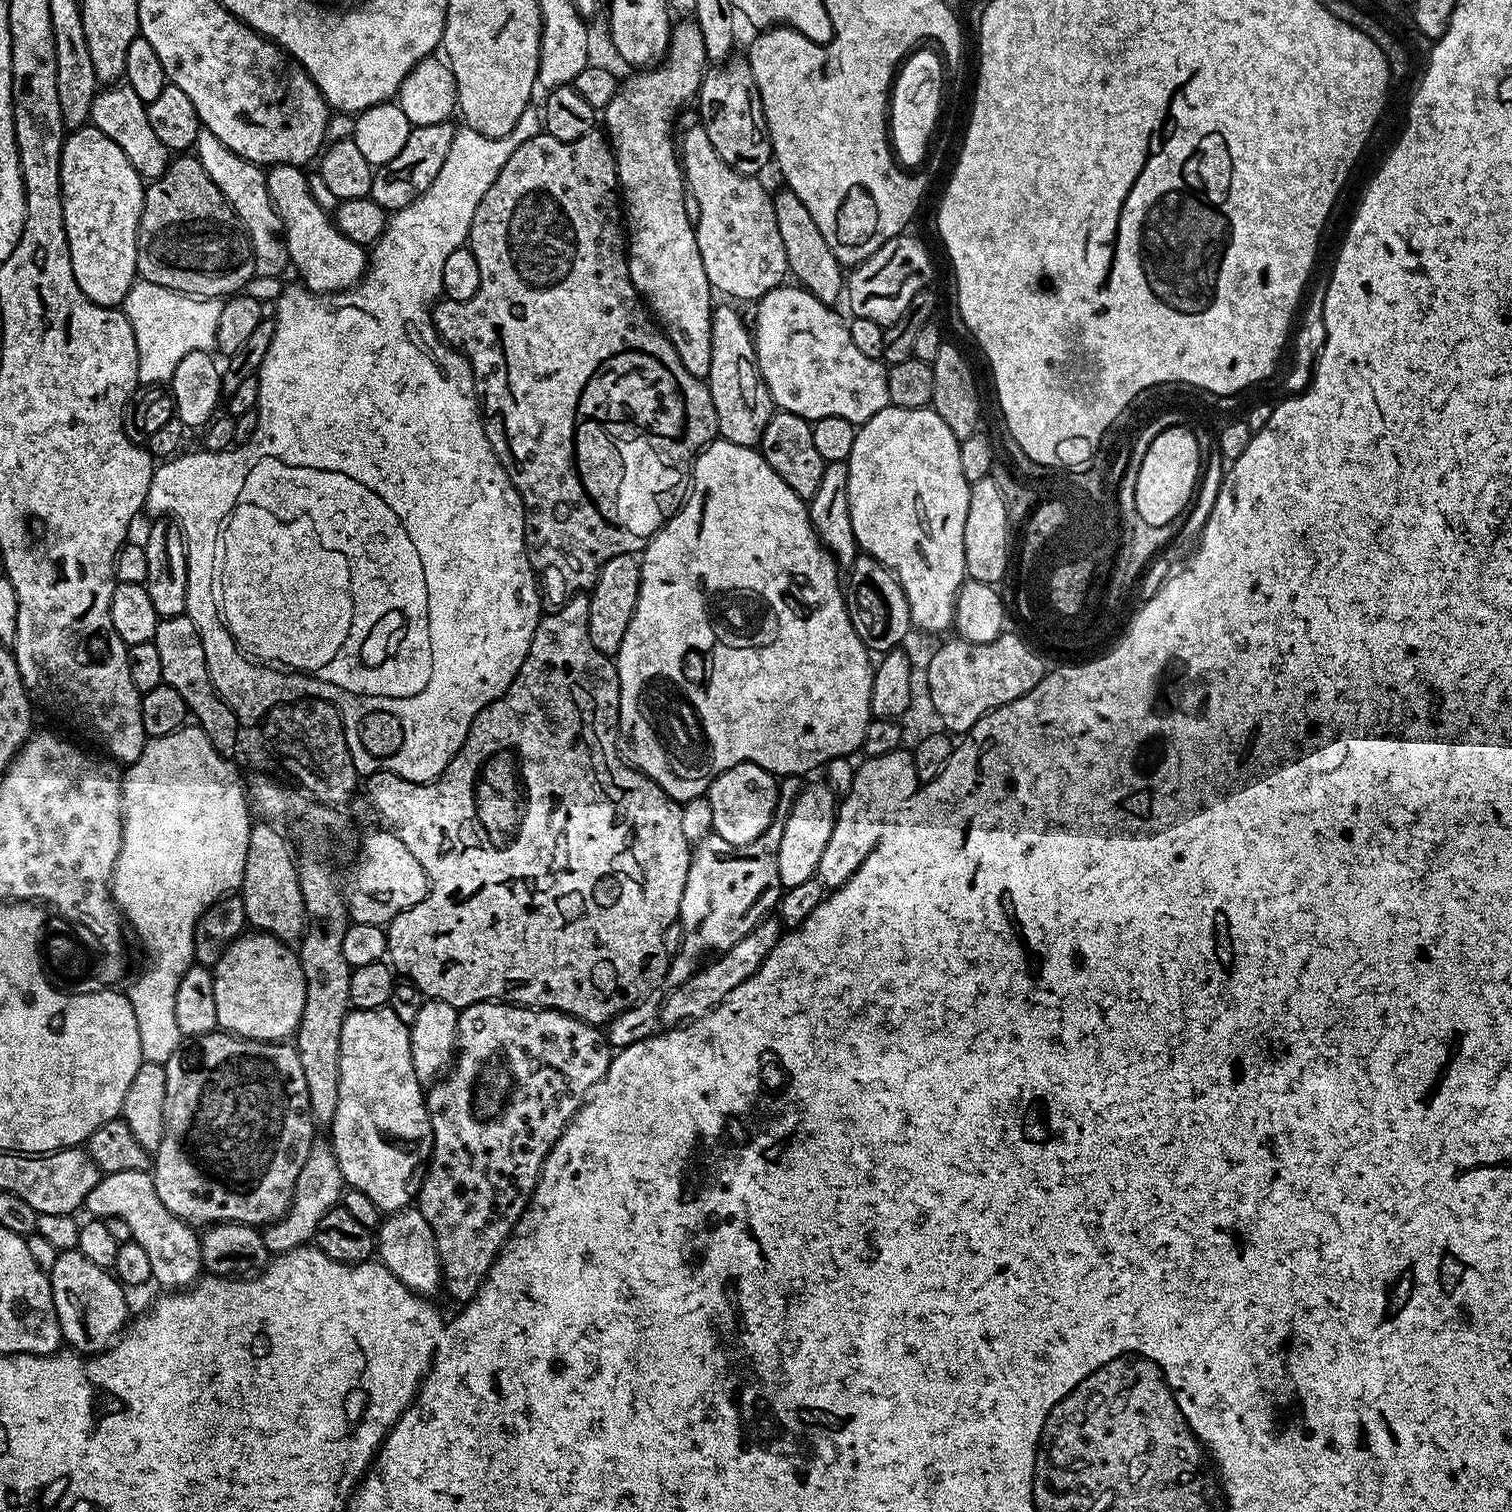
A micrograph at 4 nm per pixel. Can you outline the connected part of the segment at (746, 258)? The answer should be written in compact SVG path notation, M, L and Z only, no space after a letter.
M700 122L694 124L693 128L685 130L684 141L682 139L679 141L678 155L682 161L687 191L694 201L694 227L698 254L702 258L702 266L706 266L706 278L717 293L725 292L728 295L725 297L733 301L758 302L770 290L781 287L789 275L786 246L782 246L782 234L778 234L772 196L762 188L755 177L744 175L724 162L710 142L703 125Z

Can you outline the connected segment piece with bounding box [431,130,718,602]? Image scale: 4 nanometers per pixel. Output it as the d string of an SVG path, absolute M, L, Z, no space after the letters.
M593 130L570 142L541 134L519 144L498 174L494 186L482 194L482 202L478 202L478 210L474 210L474 222L468 231L466 244L474 258L478 258L478 290L469 300L441 299L431 309L432 325L445 344L468 358L472 376L476 379L476 391L482 401L488 441L526 509L524 541L528 557L533 568L542 573L543 595L555 602L563 602L570 596L591 589L600 574L600 567L607 560L632 552L640 540L644 542L656 535L666 519L666 512L660 509L660 499L671 490L672 480L678 479L680 472L687 473L700 451L717 439L714 402L707 383L682 366L678 350L674 350L668 335L650 315L630 278L626 228L622 223L622 200L618 195L616 179L616 153L603 131Z

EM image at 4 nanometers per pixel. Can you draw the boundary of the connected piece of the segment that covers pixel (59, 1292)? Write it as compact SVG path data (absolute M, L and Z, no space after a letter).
M79 1250L71 1251L57 1251L56 1261L50 1273L56 1317L60 1323L60 1335L63 1343L69 1349L81 1354L99 1354L116 1343L120 1333L124 1331L129 1323L128 1300L124 1297L126 1288L109 1269L102 1266L94 1266L94 1262L90 1262L90 1258L86 1258Z

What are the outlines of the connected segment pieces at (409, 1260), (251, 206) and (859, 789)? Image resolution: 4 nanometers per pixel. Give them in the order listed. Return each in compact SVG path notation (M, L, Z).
M409 1206L401 1208L399 1212L387 1213L375 1229L374 1235L379 1263L385 1264L394 1274L394 1278L398 1278L411 1292L424 1298L435 1297L435 1292L441 1291L442 1273L440 1271L440 1258L436 1254L434 1234L430 1230L430 1222L426 1222L426 1218L422 1218L419 1207Z
M205 128L198 134L194 154L211 181L218 186L219 192L226 198L228 204L232 205L241 224L247 229L254 254L256 275L274 280L285 269L288 270L290 261L284 240L283 221L269 196L263 169L234 154Z
M911 751L869 756L863 762L864 765L855 769L853 784L839 801L830 840L818 862L815 878L828 890L842 887L854 874L854 870L866 862L888 825L904 809L904 803L916 793L918 787L915 758Z

